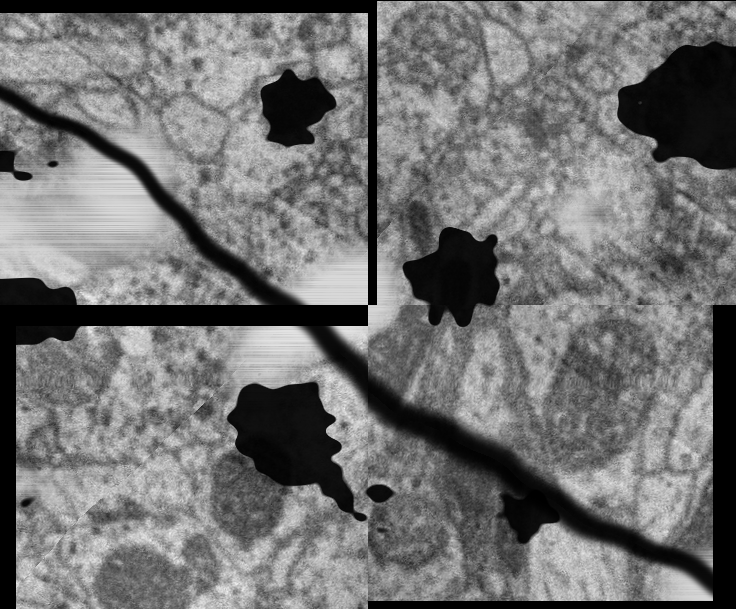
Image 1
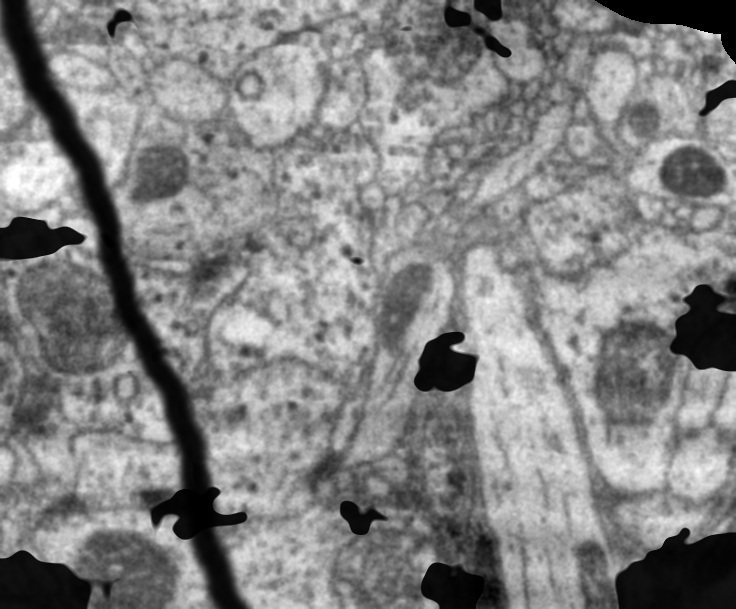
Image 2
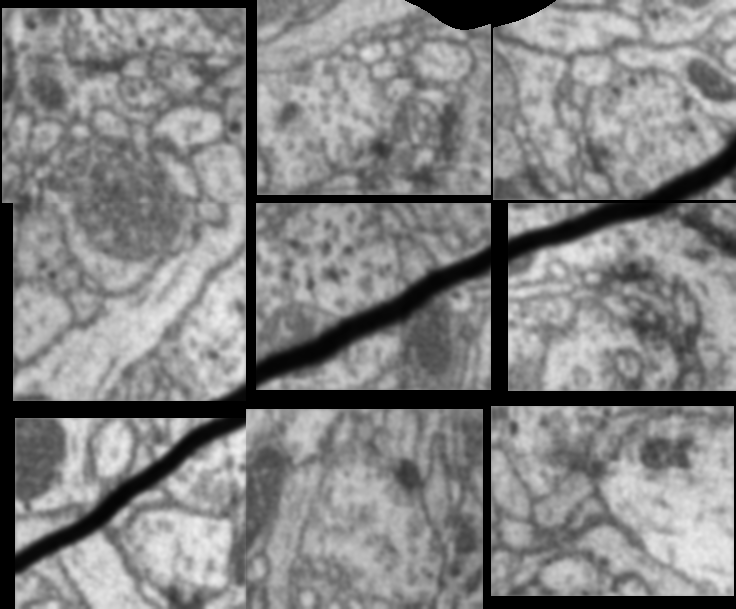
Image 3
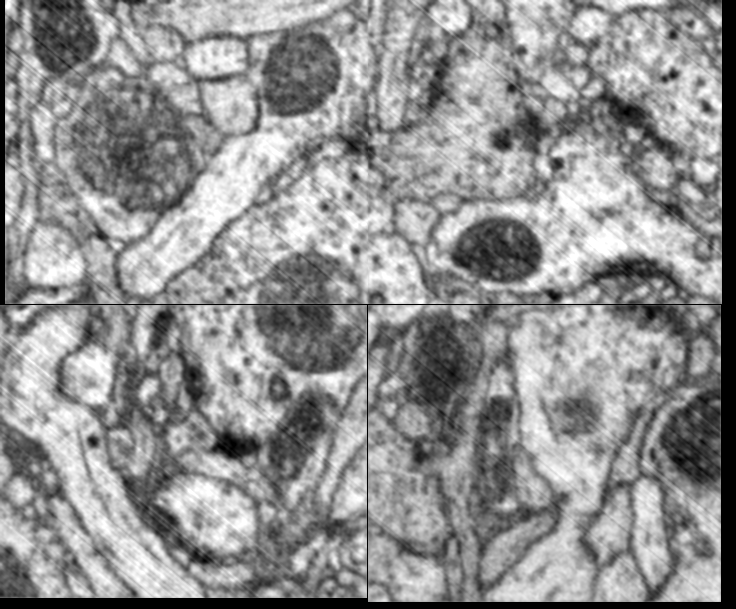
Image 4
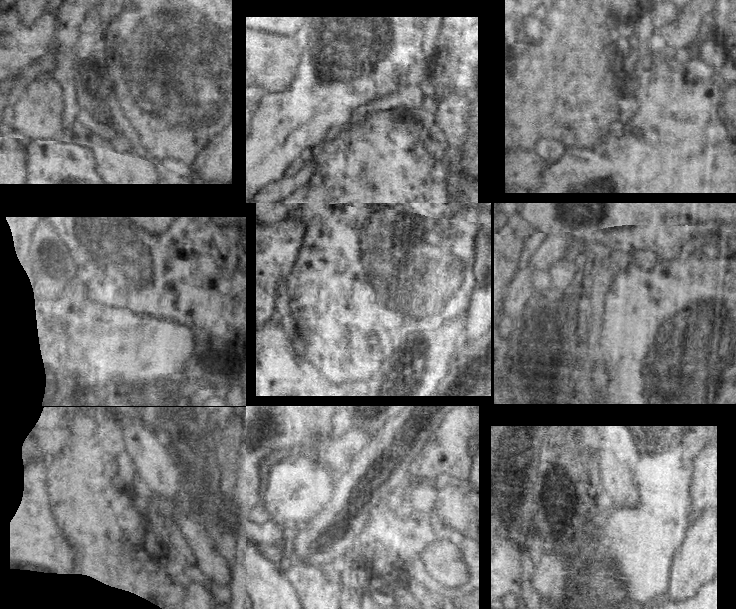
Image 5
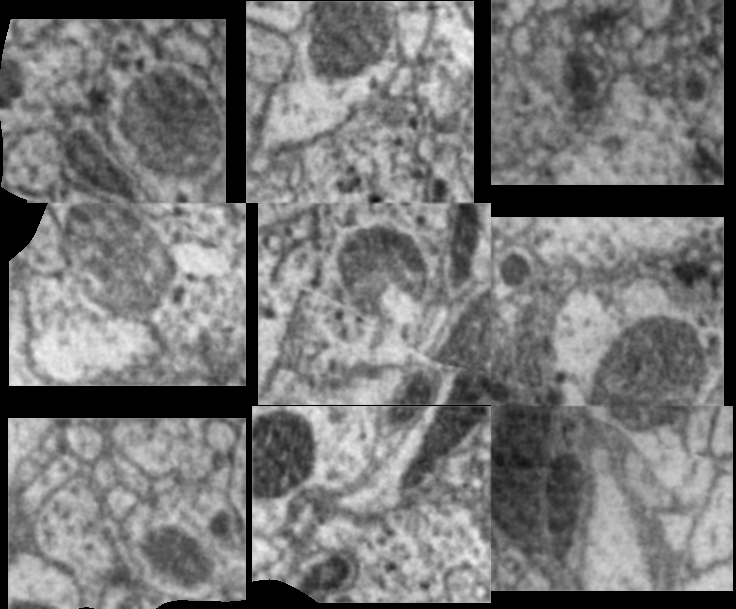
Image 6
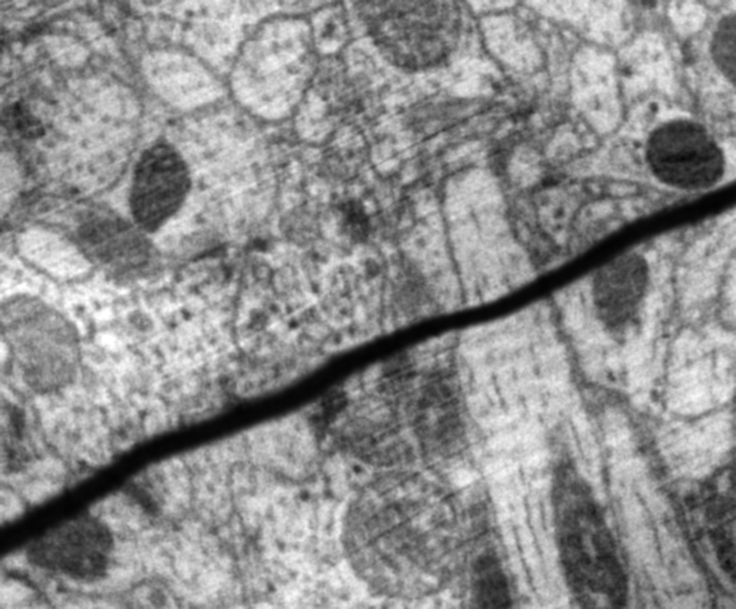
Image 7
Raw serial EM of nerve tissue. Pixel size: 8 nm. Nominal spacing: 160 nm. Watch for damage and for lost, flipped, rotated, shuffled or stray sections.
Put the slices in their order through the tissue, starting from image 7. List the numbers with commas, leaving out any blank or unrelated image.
7, 2, 1, 6, 5, 4, 3

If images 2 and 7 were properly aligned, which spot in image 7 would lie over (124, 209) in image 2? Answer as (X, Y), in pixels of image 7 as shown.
(136, 205)

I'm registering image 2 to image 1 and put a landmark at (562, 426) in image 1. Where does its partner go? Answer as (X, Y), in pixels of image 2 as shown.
(587, 420)

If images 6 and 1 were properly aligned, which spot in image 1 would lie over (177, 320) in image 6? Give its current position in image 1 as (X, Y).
(113, 402)

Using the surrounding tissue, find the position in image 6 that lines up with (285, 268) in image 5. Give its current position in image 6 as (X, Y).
(283, 306)

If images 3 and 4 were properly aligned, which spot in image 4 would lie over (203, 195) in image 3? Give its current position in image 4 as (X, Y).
(219, 135)

